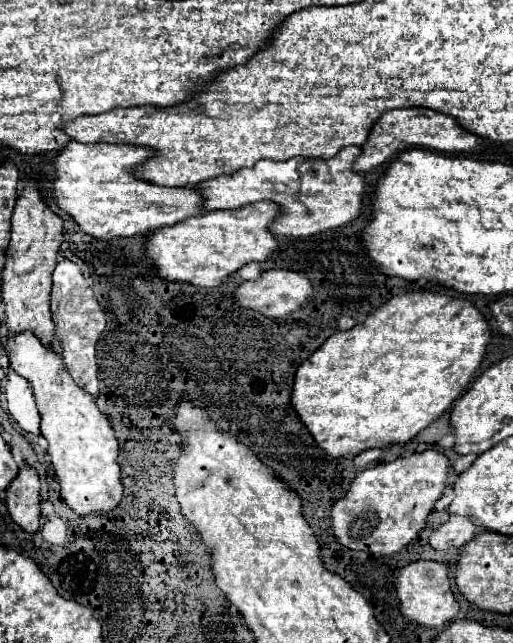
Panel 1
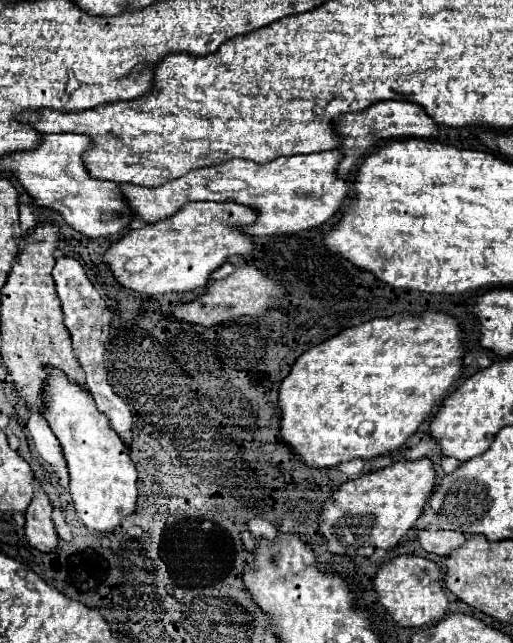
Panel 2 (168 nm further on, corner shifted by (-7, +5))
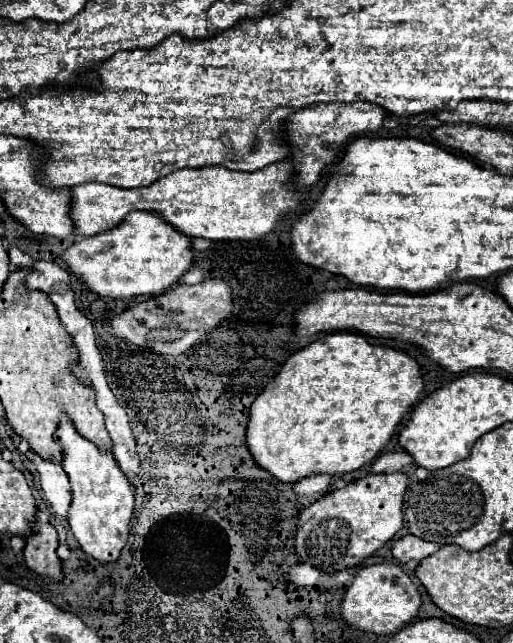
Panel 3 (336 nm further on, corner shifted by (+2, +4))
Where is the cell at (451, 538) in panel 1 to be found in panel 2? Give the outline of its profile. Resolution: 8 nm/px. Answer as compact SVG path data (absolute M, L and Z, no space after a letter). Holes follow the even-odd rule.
M427 529L419 531L419 543L427 553L435 555L449 555L453 549L465 543L469 535L453 533L453 531L439 531L439 529Z

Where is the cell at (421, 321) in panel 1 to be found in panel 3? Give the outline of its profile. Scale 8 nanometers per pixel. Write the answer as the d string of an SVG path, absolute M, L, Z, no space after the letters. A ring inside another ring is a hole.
M338 331L294 352L278 376L260 392L250 408L248 448L256 464L280 482L298 482L312 474L338 476L370 464L392 440L404 416L416 406L424 392L420 364L404 350L370 344L367 337Z

